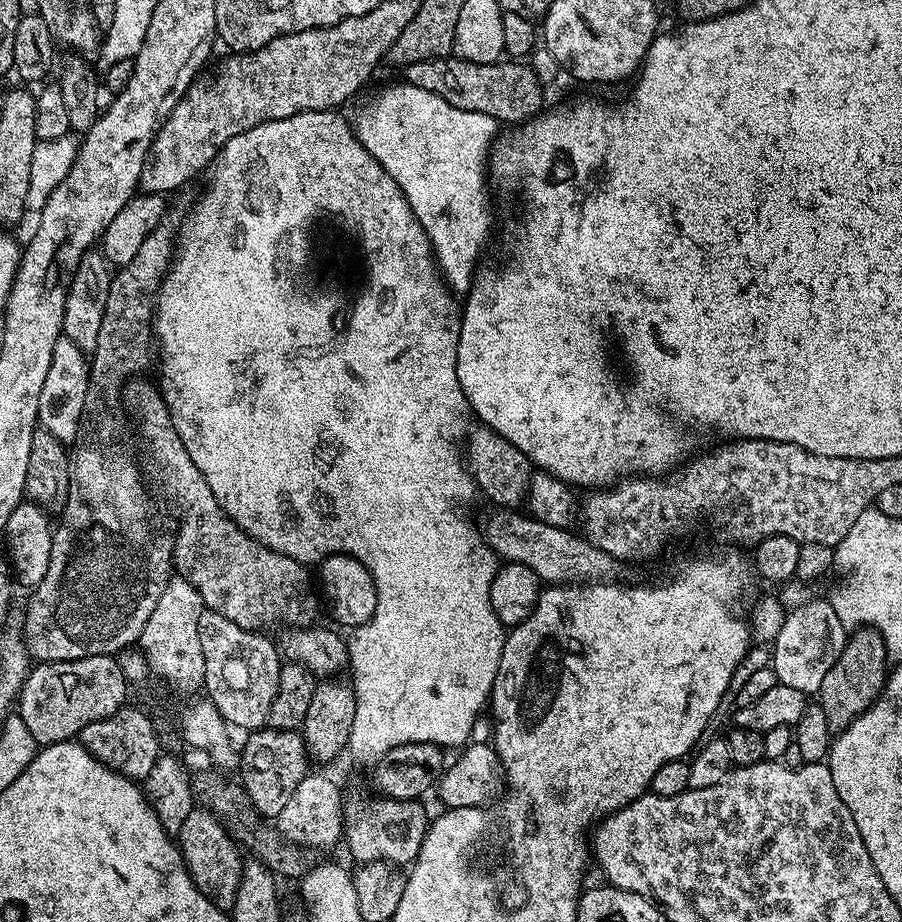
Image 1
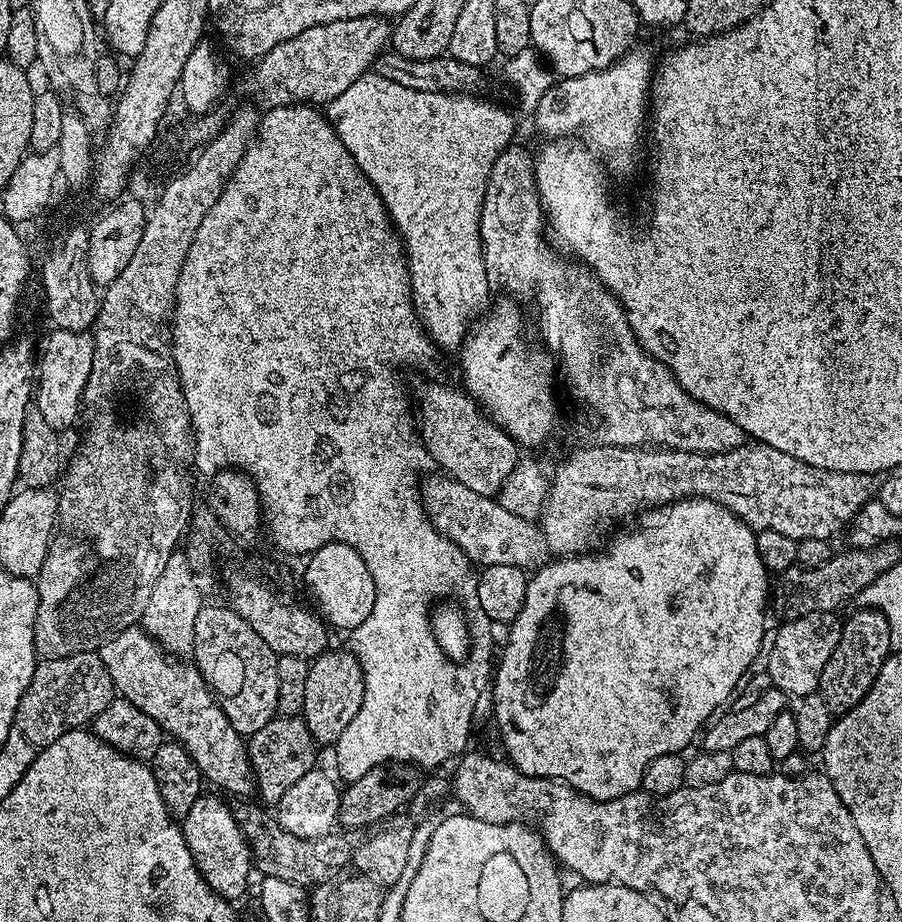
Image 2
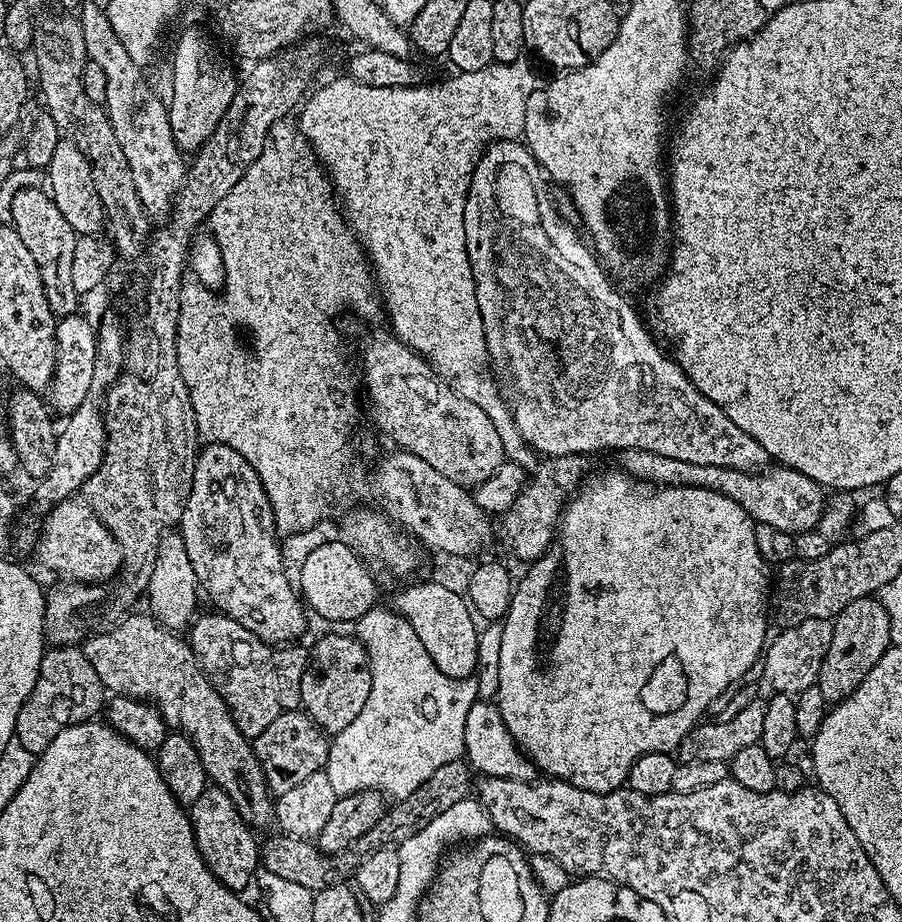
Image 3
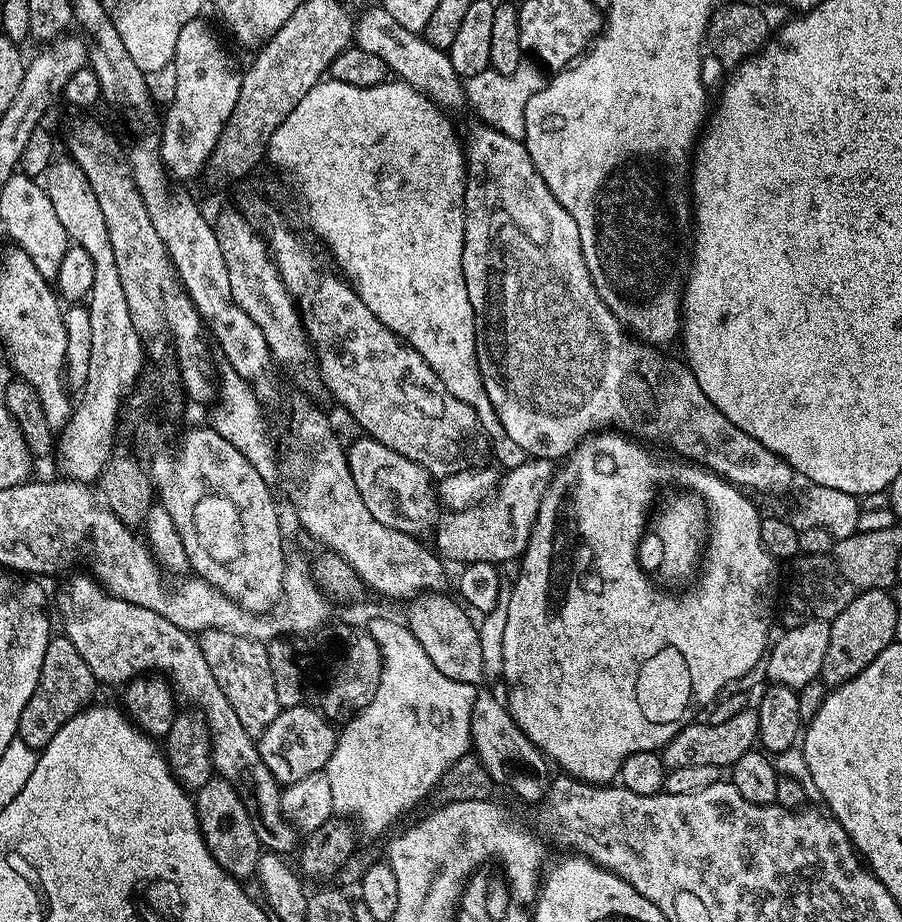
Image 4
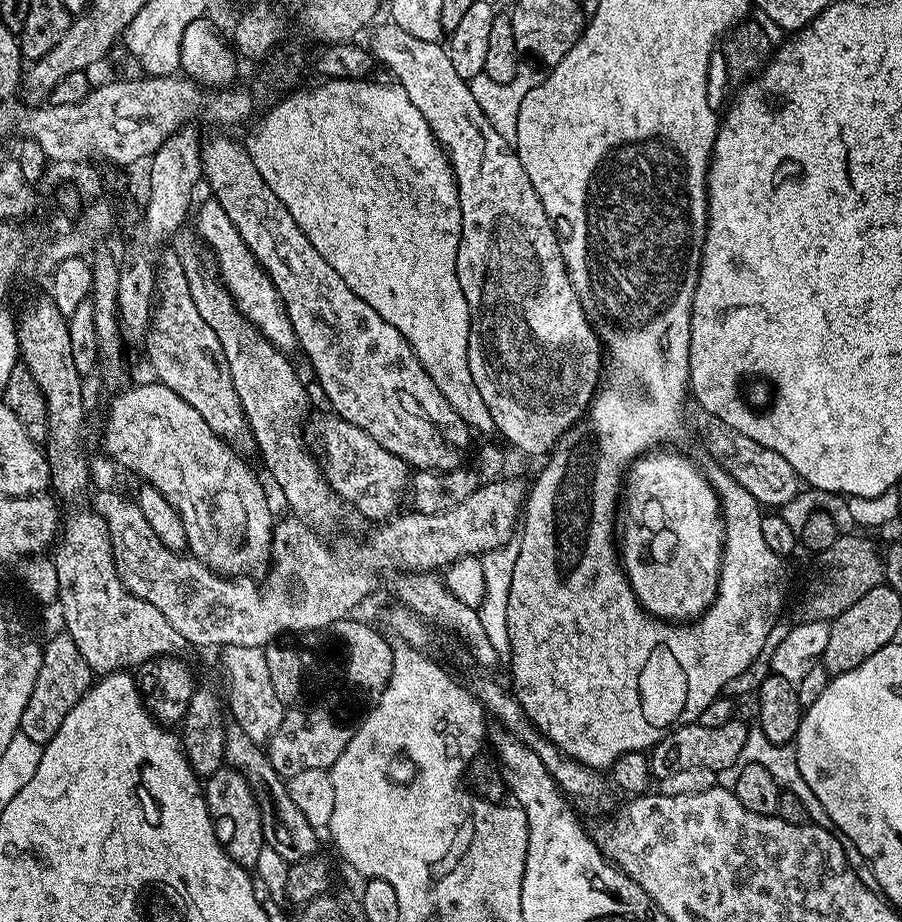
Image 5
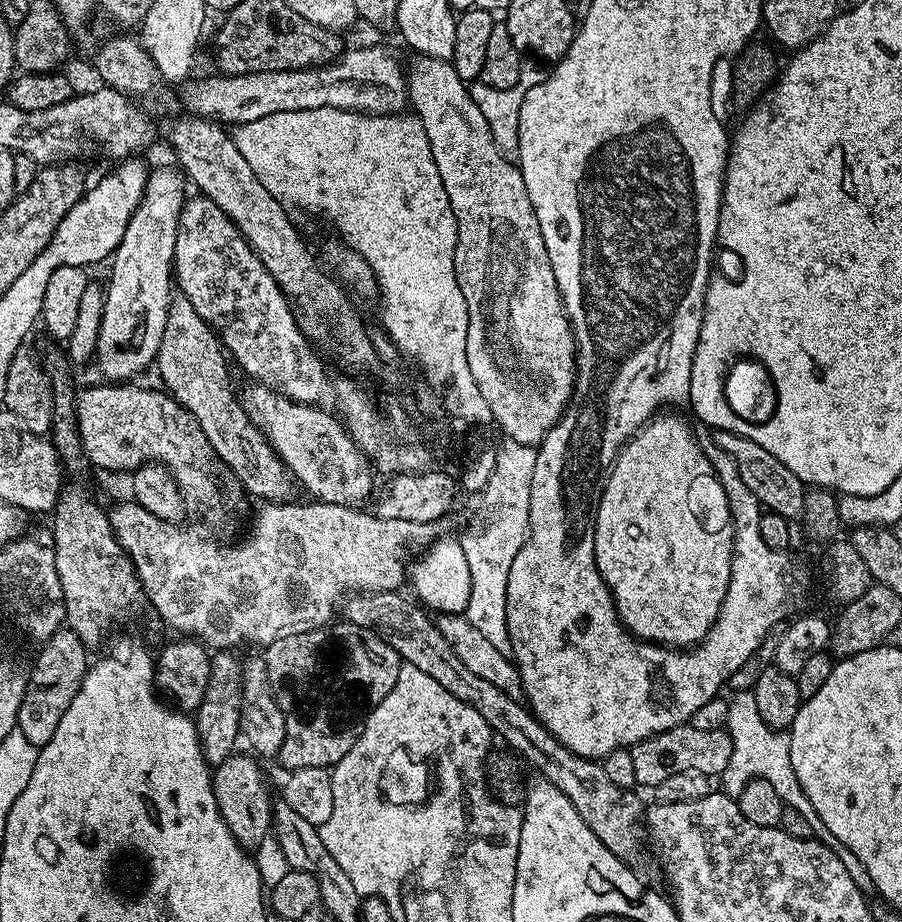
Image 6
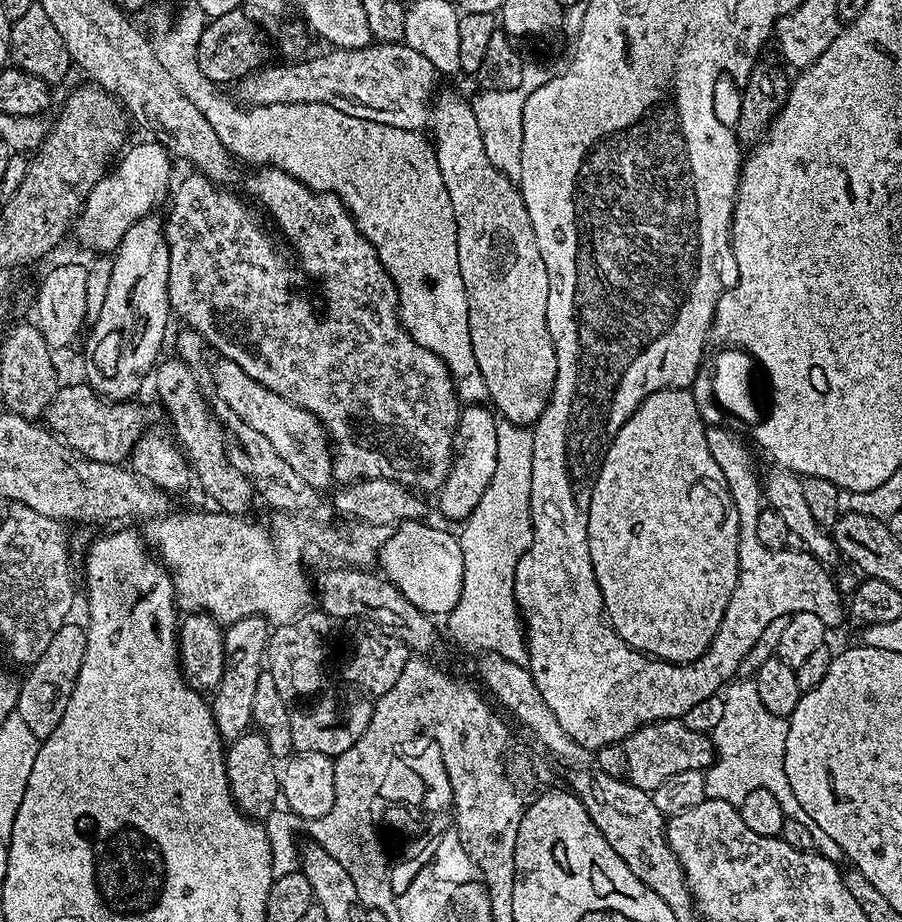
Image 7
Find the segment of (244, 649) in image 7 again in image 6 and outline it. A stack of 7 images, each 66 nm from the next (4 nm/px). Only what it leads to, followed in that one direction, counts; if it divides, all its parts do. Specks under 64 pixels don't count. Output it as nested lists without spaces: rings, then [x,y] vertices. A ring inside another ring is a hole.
[[[220,650],[212,656],[210,682],[199,708],[194,713],[196,732],[200,735],[202,746],[209,765],[215,766],[226,762],[226,758],[237,751],[236,739],[241,739],[240,711],[242,710],[242,682],[244,664],[232,650]]]

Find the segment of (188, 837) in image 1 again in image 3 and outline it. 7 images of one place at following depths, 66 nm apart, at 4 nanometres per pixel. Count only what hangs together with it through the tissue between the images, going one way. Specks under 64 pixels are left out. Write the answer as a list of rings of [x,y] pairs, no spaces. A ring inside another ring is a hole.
[[[209,786],[198,794],[198,802],[190,805],[190,819],[194,838],[206,866],[230,891],[240,894],[248,883],[253,883],[260,864],[258,840],[255,840],[253,829],[238,814],[234,802],[222,789]]]

